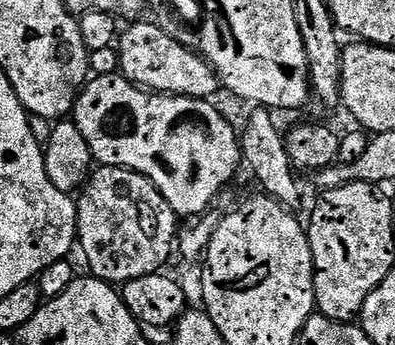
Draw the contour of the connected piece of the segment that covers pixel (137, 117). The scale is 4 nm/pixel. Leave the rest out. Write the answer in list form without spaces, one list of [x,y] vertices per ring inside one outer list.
[[[119,72],[93,77],[85,85],[76,102],[74,121],[99,165],[121,166],[149,178],[180,220],[195,220],[209,213],[208,205],[223,192],[224,186],[231,184],[240,166],[242,170],[237,127],[230,125],[205,99],[153,94]]]

